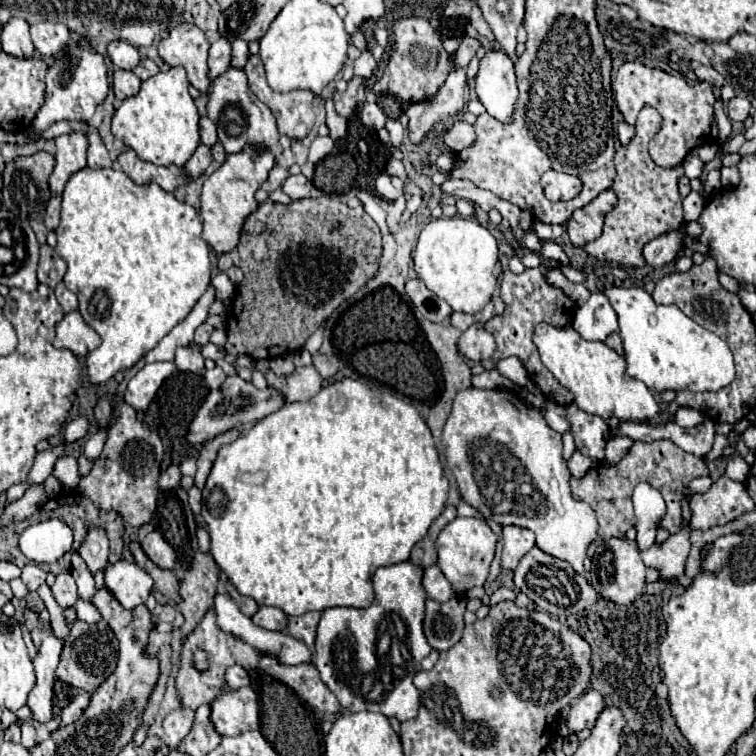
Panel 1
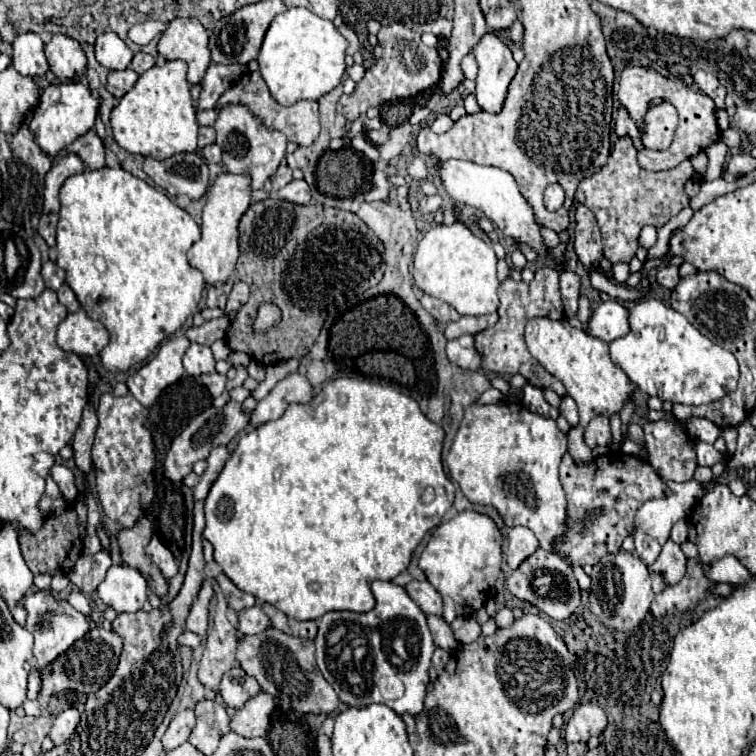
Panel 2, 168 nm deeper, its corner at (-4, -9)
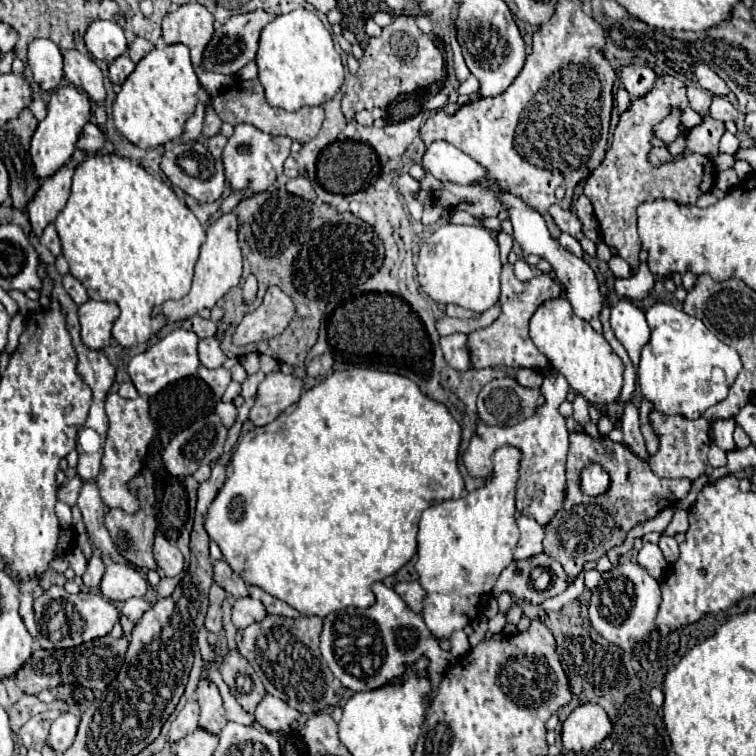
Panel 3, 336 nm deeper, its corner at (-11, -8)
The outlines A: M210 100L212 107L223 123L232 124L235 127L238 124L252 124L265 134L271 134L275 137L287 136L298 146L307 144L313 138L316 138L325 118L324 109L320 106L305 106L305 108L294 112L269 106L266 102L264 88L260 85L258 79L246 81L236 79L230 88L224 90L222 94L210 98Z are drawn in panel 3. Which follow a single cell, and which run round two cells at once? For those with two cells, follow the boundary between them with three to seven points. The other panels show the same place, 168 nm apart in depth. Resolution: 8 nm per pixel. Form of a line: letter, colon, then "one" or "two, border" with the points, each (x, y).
A: one

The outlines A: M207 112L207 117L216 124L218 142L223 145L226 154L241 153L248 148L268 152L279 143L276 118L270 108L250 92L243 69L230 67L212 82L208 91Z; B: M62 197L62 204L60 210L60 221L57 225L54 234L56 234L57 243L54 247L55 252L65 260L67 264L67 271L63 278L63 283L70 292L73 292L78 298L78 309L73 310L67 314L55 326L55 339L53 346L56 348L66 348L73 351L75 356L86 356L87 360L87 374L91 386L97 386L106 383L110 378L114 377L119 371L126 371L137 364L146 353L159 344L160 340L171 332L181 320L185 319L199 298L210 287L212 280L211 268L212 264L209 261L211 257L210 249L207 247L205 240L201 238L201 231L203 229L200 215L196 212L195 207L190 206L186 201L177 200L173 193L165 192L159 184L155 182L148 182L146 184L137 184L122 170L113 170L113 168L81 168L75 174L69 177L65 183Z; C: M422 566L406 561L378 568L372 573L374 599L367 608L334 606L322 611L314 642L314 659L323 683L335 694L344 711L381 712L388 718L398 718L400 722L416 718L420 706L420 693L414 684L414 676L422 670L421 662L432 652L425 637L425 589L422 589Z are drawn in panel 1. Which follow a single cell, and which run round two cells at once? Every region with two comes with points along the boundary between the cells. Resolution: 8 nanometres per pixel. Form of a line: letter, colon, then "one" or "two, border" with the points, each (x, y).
A: one
B: two, border (78, 308), (84, 320), (98, 334), (101, 340), (100, 344), (86, 356)
C: one

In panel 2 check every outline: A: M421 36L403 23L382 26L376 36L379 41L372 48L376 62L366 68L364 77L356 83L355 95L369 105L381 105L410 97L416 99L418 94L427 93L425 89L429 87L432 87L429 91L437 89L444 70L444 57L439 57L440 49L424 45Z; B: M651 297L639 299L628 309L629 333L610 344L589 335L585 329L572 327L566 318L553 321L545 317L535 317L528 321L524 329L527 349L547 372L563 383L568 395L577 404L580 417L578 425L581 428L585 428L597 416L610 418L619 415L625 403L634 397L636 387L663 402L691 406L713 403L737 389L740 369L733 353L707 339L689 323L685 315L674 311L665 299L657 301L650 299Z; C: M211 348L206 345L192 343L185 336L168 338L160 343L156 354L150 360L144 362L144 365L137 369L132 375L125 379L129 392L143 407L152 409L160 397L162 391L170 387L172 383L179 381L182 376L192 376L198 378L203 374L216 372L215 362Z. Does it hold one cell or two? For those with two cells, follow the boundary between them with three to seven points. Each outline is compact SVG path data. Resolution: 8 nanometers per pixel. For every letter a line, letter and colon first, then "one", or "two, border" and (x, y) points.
A: one
B: two, border (610, 344), (610, 358), (636, 386)
C: two, border (192, 344), (185, 351), (181, 359), (185, 374)

